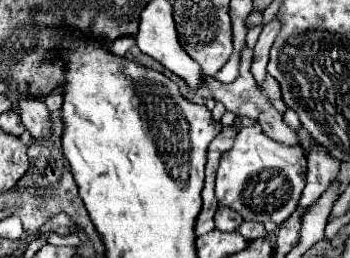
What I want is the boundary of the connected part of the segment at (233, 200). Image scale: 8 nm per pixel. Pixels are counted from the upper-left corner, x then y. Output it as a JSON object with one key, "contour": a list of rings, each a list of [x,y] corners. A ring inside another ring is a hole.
{"contour":[[[253,123],[249,127],[243,127],[235,137],[235,145],[221,155],[221,165],[215,179],[215,195],[221,207],[237,211],[245,221],[259,221],[259,223],[273,221],[281,225],[297,209],[301,191],[305,187],[305,175],[307,175],[305,149],[301,145],[283,145],[277,143],[275,139],[267,139],[267,135],[261,131],[261,125]]]}

